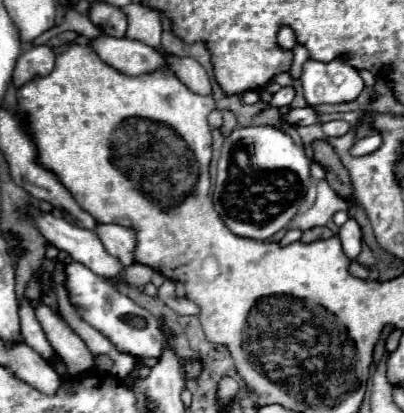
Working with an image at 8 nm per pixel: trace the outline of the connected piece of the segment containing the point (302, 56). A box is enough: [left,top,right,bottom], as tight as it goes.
[289,45,309,75]

